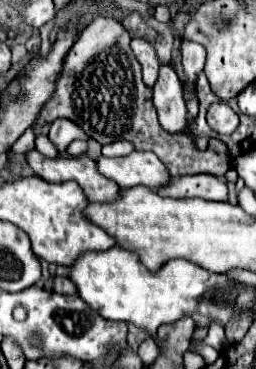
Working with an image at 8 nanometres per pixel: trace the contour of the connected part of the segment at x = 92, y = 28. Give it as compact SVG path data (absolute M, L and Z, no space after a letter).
M97 17L91 21L65 55L55 91L41 107L35 123L45 125L61 117L79 125L91 139L99 141L101 145L127 139L135 145L135 149L153 151L173 177L195 173L223 177L233 167L233 159L229 159L229 151L225 151L217 139L209 141L207 151L199 151L187 135L171 135L159 125L157 111L151 103L151 89L141 79L141 65L135 59L129 41L129 33L117 19Z

